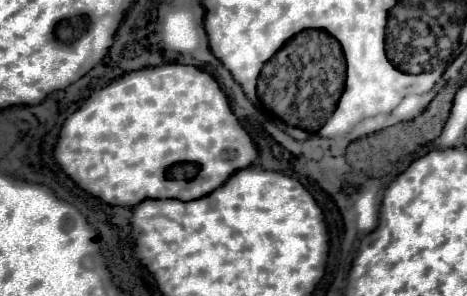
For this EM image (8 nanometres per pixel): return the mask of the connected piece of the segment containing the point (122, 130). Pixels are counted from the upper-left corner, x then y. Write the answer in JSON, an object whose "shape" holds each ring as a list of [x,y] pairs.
{"shape":[[[171,63],[171,65],[159,65],[155,69],[141,69],[141,71],[133,71],[133,73],[125,73],[119,81],[109,83],[107,87],[95,91],[73,115],[69,115],[59,131],[59,141],[55,147],[55,161],[59,163],[59,167],[85,191],[89,191],[91,195],[99,197],[101,201],[109,203],[109,205],[121,205],[121,207],[135,207],[145,199],[181,199],[181,201],[195,201],[199,197],[209,195],[211,191],[215,191],[217,187],[221,187],[231,173],[249,167],[257,157],[257,149],[251,141],[251,137],[245,133],[245,129],[237,123],[237,117],[231,113],[229,103],[225,93],[219,89],[217,81],[207,75],[205,71],[191,67],[191,65],[179,65],[179,63]]]}

